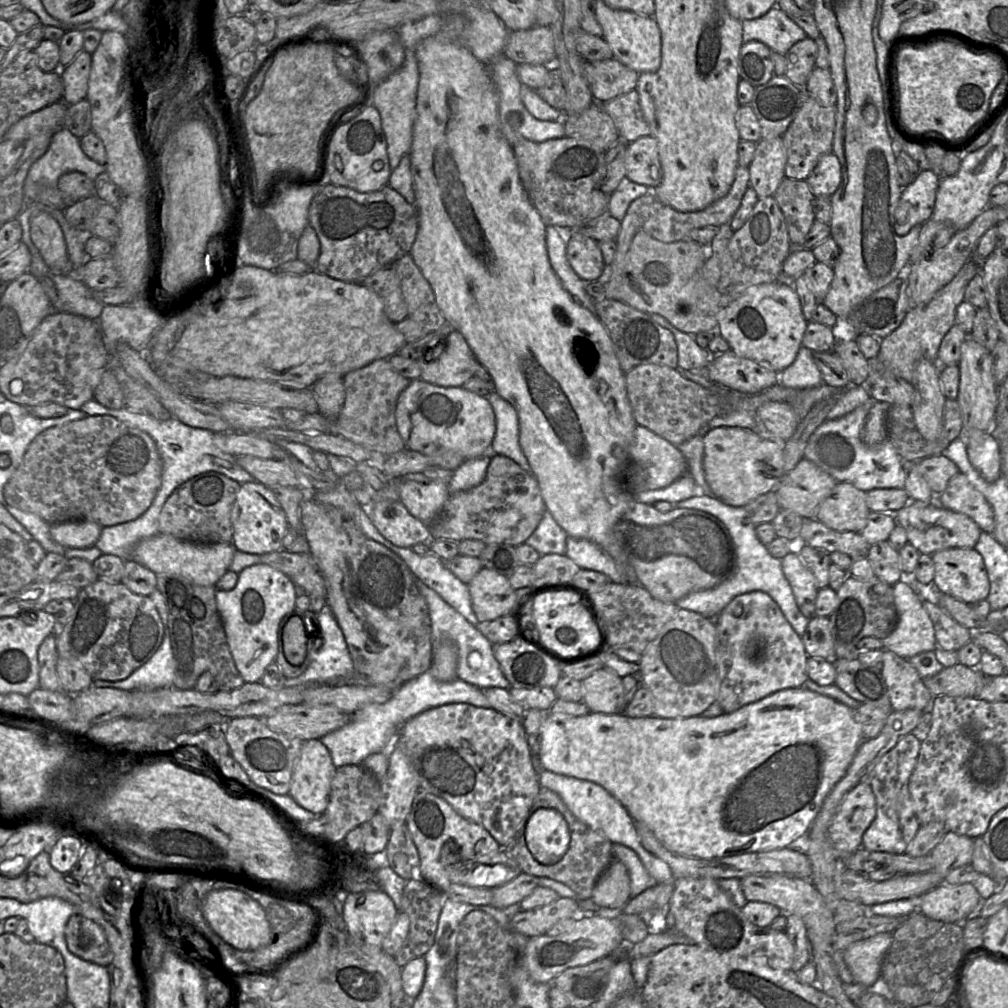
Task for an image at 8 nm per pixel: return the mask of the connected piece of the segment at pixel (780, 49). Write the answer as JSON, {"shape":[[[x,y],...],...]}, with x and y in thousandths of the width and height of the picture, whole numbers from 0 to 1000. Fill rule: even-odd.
{"shape":[[[771,6],[753,18],[736,20],[735,25],[737,44],[751,40],[775,55],[780,55],[789,43],[801,37],[800,33]]]}

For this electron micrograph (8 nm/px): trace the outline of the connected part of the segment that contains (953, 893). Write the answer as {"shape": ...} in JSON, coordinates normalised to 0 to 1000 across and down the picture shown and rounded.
{"shape":[[[934,875],[930,880],[917,886],[912,891],[913,904],[918,909],[940,916],[955,916],[959,911],[968,906],[974,892],[964,876],[941,878]]]}

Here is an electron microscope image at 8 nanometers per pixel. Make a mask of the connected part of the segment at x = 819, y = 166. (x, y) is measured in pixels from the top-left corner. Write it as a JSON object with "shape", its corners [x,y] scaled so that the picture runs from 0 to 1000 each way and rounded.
{"shape":[[[826,151],[815,154],[800,178],[809,195],[823,195],[834,183],[834,166]]]}

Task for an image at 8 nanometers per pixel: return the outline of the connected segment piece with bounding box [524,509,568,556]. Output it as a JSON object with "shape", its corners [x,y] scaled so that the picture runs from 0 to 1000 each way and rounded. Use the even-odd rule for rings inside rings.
{"shape":[[[541,505],[534,522],[520,539],[529,543],[536,552],[541,550],[561,551],[563,533],[562,528]]]}

